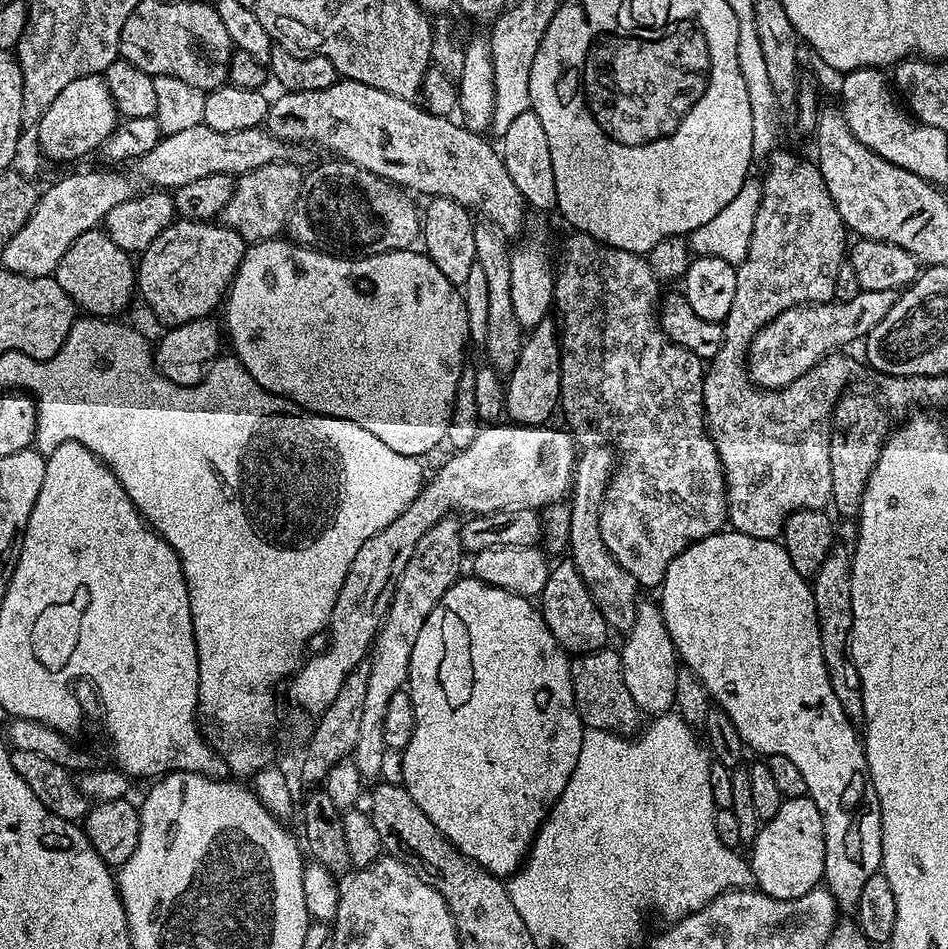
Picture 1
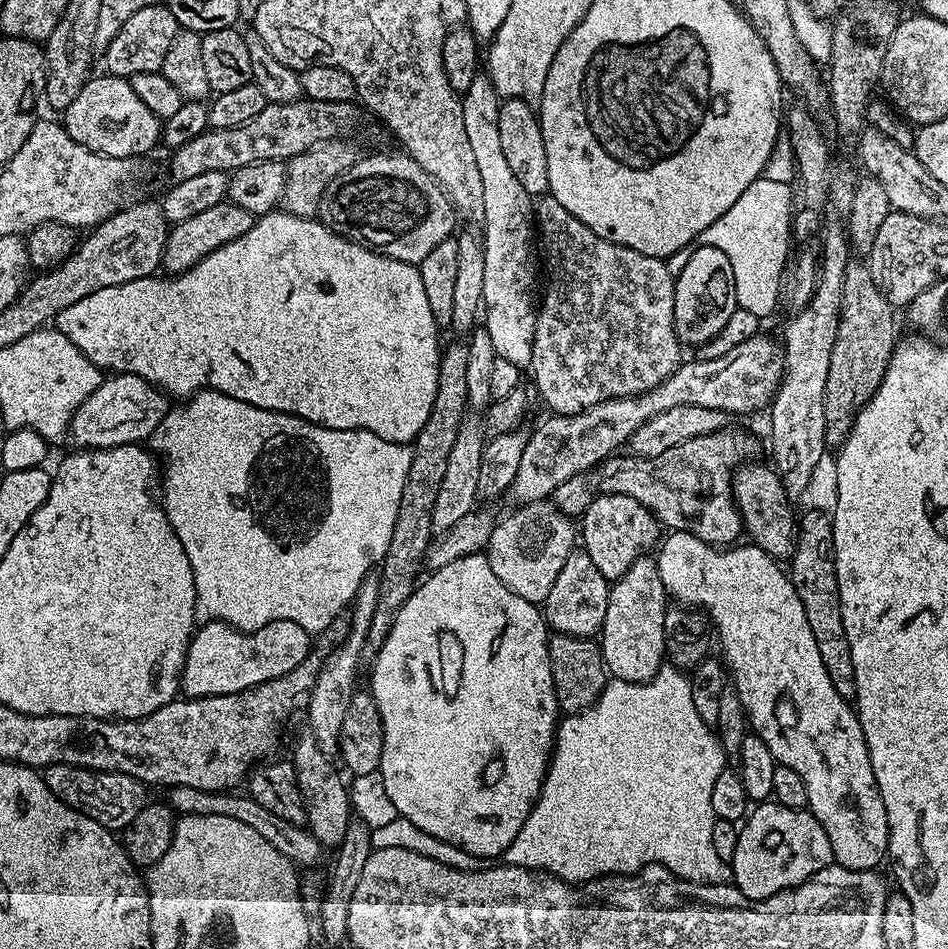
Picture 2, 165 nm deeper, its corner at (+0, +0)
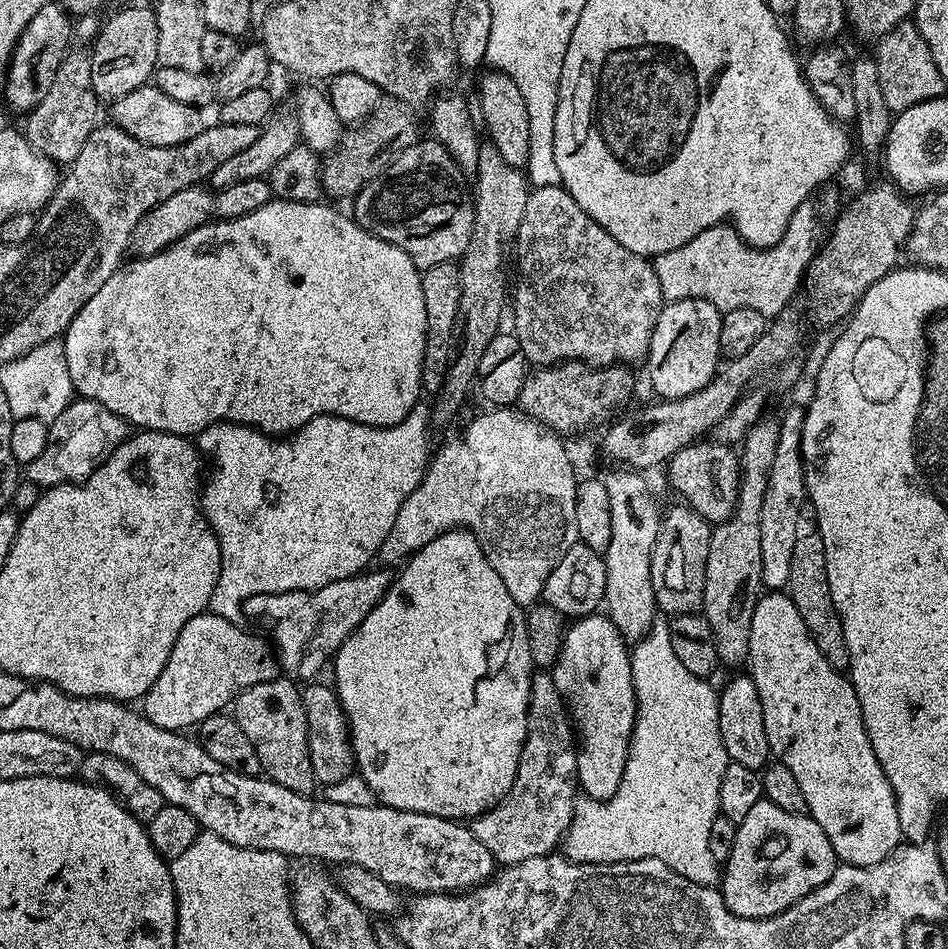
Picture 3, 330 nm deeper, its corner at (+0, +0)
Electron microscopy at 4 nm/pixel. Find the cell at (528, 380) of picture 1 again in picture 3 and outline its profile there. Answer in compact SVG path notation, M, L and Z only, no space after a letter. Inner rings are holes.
M467 530L444 532L426 547L413 552L403 561L398 575L386 590L382 602L362 618L362 622L341 643L336 651L332 672L336 675L334 687L352 733L352 753L356 759L355 771L374 790L377 801L388 808L430 814L447 820L471 821L489 808L499 804L516 781L524 743L528 737L528 699L532 693L534 665L530 658L530 642L526 630L525 609L506 590L498 570L490 566L478 538Z

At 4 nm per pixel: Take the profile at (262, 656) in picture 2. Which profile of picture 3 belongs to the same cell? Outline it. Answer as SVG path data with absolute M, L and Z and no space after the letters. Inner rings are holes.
M211 612L200 613L192 618L190 622L186 622L181 633L178 634L178 639L174 644L174 649L170 652L170 658L167 660L166 666L163 667L161 674L159 674L154 682L154 686L151 687L151 690L144 697L144 703L146 703L144 713L148 720L156 726L161 726L163 729L170 729L172 731L188 730L188 727L199 725L207 717L221 713L225 709L223 708L225 705L227 707L239 693L245 691L247 688L273 680L278 676L278 661L271 643L269 641L266 643L260 637L242 630L240 626L233 620L222 618L220 615L214 615Z

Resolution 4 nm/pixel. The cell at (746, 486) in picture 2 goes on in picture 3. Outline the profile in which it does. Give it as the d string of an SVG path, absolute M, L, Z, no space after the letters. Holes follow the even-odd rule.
M715 442L687 444L674 454L666 465L668 478L681 492L683 503L693 508L703 520L715 526L728 520L736 509L736 495L740 489L740 457L727 444Z

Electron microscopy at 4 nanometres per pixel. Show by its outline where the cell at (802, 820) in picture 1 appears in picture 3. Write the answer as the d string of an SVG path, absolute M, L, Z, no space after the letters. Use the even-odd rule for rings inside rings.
M762 798L750 809L750 814L746 814L746 818L736 825L734 850L730 850L728 863L722 868L724 901L731 912L742 918L770 918L826 883L837 866L834 846L830 846L826 830L822 830L816 820L807 814L799 816L778 810L778 806Z

